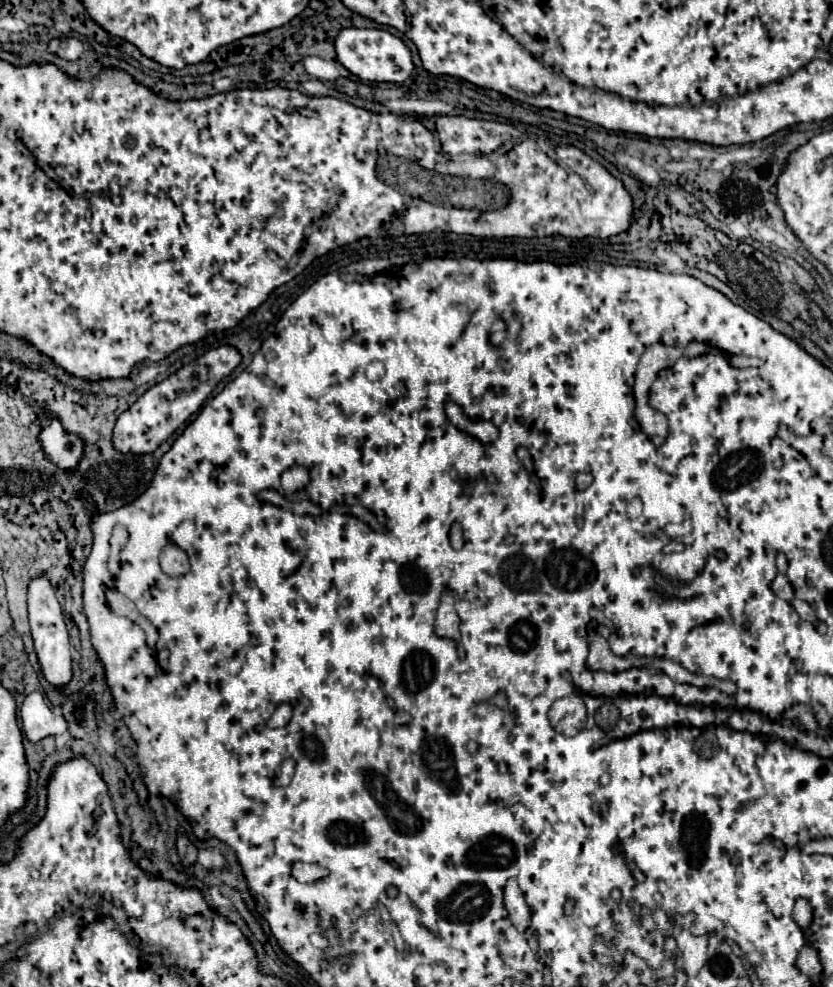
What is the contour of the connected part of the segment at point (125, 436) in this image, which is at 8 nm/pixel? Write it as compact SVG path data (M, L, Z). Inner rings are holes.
M219 346L197 358L193 364L183 366L163 382L151 386L139 400L125 410L113 428L113 448L121 454L151 454L165 442L191 414L195 414L209 398L213 388L229 376L241 362L241 354L231 346Z

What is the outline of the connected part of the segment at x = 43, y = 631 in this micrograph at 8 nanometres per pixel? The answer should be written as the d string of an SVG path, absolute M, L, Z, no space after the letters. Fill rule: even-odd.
M35 578L29 584L29 624L31 624L37 660L39 660L39 666L43 670L45 680L53 688L63 688L73 678L69 634L67 634L67 626L65 626L65 620L61 614L61 606L59 606L55 592L53 592L53 586L49 584L47 578Z

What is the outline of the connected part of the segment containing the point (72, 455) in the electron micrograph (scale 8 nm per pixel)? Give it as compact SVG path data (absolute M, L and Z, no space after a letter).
M47 412L41 420L41 444L47 452L47 458L59 468L75 468L83 454L83 440L75 434L63 432L61 424Z

